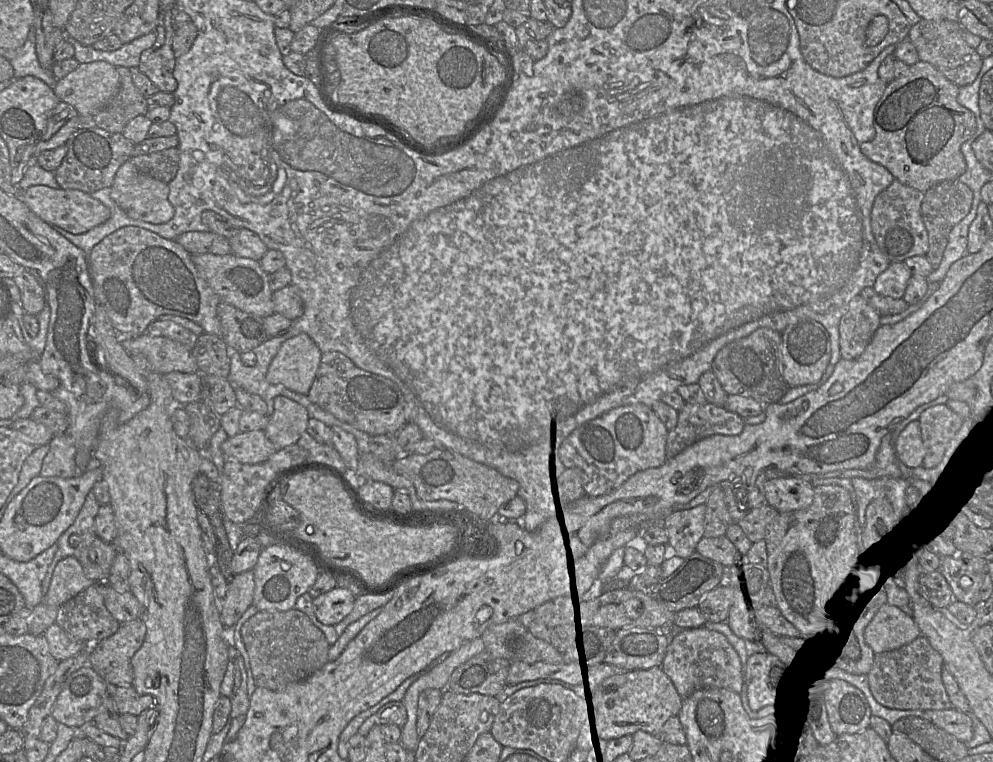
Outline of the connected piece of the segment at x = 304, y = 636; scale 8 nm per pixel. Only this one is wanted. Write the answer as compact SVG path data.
M296 609L258 611L243 624L241 638L249 656L256 687L272 691L303 681L320 670L328 662L331 646L323 632Z

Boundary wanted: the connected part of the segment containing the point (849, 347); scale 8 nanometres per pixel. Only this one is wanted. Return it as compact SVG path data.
M855 296L849 303L839 325L840 353L843 359L854 360L866 349L881 325L881 316L861 296Z

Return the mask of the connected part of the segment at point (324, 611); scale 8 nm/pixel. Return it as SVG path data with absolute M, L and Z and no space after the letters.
M336 586L313 599L313 610L321 623L335 626L352 611L355 599L350 590Z

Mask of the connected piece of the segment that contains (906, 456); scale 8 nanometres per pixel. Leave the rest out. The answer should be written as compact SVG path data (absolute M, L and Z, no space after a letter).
M918 420L907 425L896 440L898 459L907 467L916 468L923 464L926 449Z

